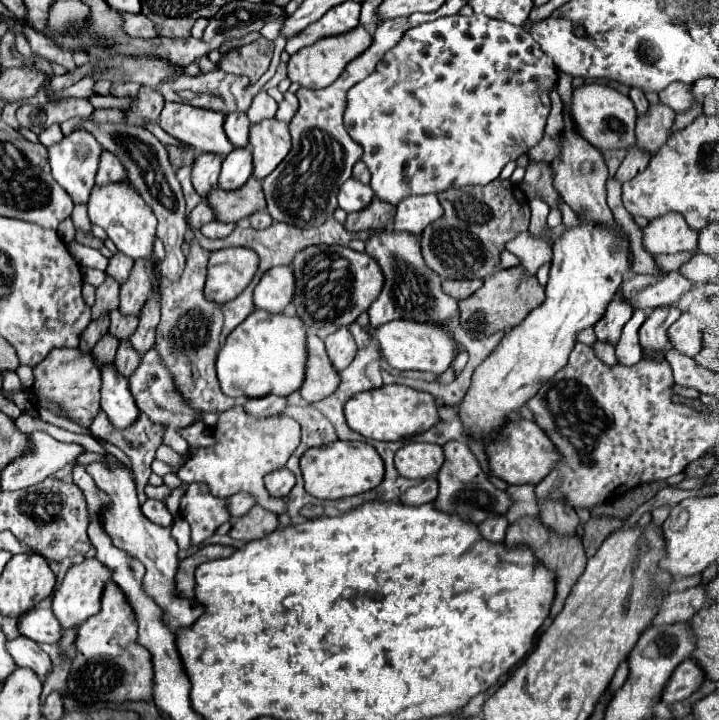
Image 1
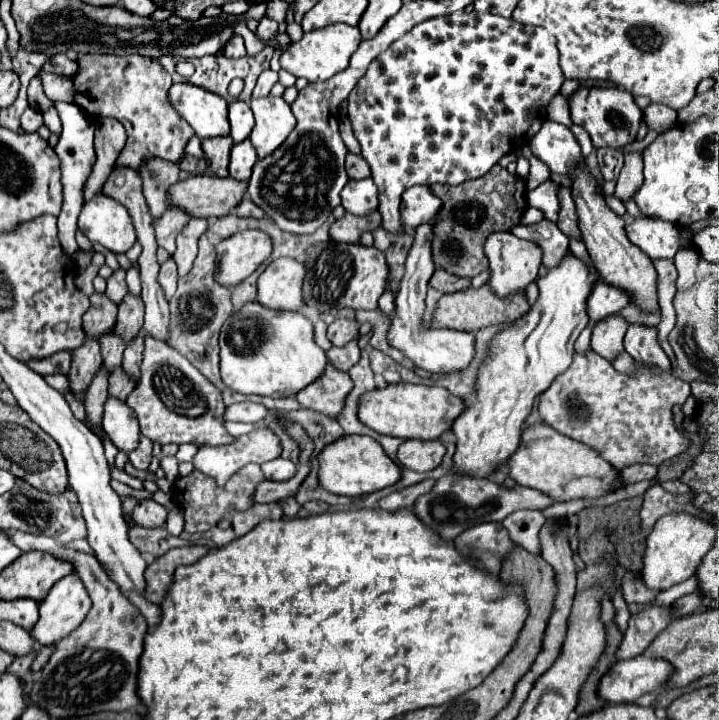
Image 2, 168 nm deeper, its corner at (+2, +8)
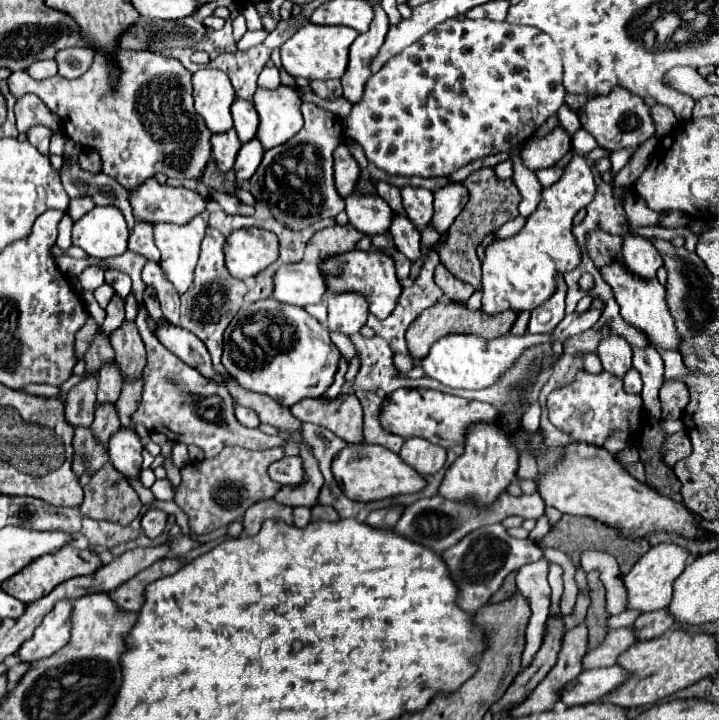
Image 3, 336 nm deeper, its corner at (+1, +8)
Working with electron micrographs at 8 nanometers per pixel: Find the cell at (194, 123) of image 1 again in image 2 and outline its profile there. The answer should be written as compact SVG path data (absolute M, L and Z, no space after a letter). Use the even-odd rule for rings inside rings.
M180 82L170 88L170 102L196 130L198 138L226 136L230 132L228 102L222 96L202 86Z

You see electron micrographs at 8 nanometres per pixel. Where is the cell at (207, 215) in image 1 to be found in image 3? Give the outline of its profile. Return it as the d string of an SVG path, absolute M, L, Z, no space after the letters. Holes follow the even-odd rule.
M137 222L131 236L129 236L129 250L143 254L147 260L159 262L159 250L153 242L153 224L151 222Z

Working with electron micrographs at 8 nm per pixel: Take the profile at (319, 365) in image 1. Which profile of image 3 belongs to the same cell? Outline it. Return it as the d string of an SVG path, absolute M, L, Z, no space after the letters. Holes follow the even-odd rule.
M337 396L333 400L327 398L305 398L305 402L297 402L291 408L293 416L301 422L313 422L329 428L339 438L349 444L363 442L361 436L361 416L363 408L359 398L353 396Z

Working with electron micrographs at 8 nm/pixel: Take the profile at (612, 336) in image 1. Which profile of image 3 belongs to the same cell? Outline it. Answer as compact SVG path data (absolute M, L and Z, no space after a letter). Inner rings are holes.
M605 336L599 342L597 354L603 364L603 370L609 370L619 378L623 378L623 374L631 368L631 346L623 336Z

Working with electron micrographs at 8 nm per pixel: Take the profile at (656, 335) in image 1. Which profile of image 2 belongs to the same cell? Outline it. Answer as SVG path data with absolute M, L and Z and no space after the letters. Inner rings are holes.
M630 326L624 336L624 348L636 362L644 362L644 366L656 366L660 372L672 368L668 356L656 342L656 328Z

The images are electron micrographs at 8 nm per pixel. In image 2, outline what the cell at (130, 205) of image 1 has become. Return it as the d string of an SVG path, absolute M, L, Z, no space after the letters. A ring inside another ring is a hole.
M96 194L92 202L86 202L80 216L78 228L112 254L124 254L136 242L136 230L130 214L124 206L104 194Z

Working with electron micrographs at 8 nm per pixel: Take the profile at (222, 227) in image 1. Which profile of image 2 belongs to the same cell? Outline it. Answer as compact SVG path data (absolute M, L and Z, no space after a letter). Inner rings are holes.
M192 218L182 232L176 236L176 250L172 254L172 260L178 266L178 276L186 276L192 268L192 262L196 258L196 244L198 238L208 230L206 218Z

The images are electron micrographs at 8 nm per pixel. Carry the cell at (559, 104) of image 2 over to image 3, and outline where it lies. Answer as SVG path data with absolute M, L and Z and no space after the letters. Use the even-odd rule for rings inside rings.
M557 124L551 134L543 138L531 138L529 146L525 144L521 148L521 158L529 170L539 170L555 166L569 150L571 150L571 136L561 124Z

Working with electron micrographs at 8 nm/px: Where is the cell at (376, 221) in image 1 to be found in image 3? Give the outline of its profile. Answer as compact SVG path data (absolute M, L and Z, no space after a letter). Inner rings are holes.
M333 224L333 226L329 226L329 228L319 230L319 232L311 238L311 244L319 246L321 258L325 258L325 256L331 256L331 254L343 254L343 252L353 250L363 236L365 236L365 234L361 234L361 232L359 232L357 228L353 228L351 224L345 224L345 226Z

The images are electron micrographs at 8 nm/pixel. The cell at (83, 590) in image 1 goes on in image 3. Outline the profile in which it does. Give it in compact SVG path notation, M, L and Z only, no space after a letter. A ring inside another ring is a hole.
M57 602L35 628L33 636L19 648L19 658L23 662L37 662L63 648L71 634L71 610L73 602Z

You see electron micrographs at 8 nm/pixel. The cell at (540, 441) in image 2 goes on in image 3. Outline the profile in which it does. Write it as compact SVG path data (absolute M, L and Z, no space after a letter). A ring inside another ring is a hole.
M573 442L573 446L565 448L565 454L555 462L555 466L549 466L535 476L535 484L547 506L553 506L563 514L601 520L619 528L625 538L643 538L655 530L669 530L687 538L703 536L701 528L693 522L693 516L683 504L663 498L647 484L637 482L619 464L615 454L601 446Z

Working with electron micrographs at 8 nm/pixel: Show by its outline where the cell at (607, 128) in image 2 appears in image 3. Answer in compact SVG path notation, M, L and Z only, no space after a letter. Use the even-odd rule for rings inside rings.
M621 88L611 90L607 96L595 96L587 100L585 106L581 106L581 110L577 112L577 116L581 120L581 126L589 134L593 134L593 138L601 148L609 152L615 152L621 148L633 150L655 134L655 126L649 116L649 106L635 94L629 94L629 90L621 90Z

